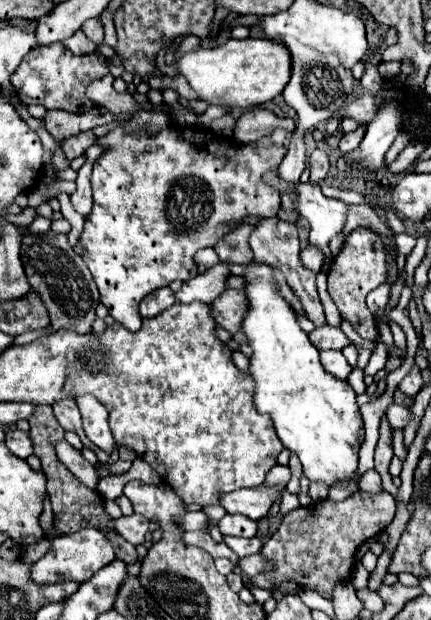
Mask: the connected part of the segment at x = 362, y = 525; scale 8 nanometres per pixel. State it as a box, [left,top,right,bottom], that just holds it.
[251,490,395,598]

